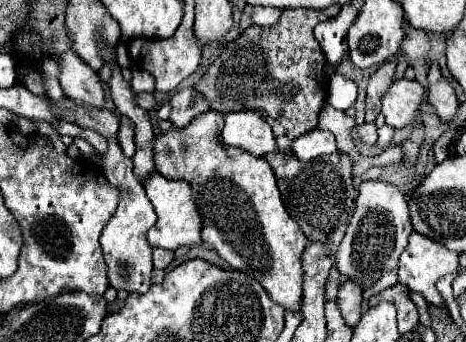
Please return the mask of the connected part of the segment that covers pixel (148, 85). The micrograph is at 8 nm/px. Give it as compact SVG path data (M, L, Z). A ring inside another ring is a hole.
M133 70L133 80L131 80L131 88L133 92L155 92L155 80L151 78L151 74L147 74L145 70Z

